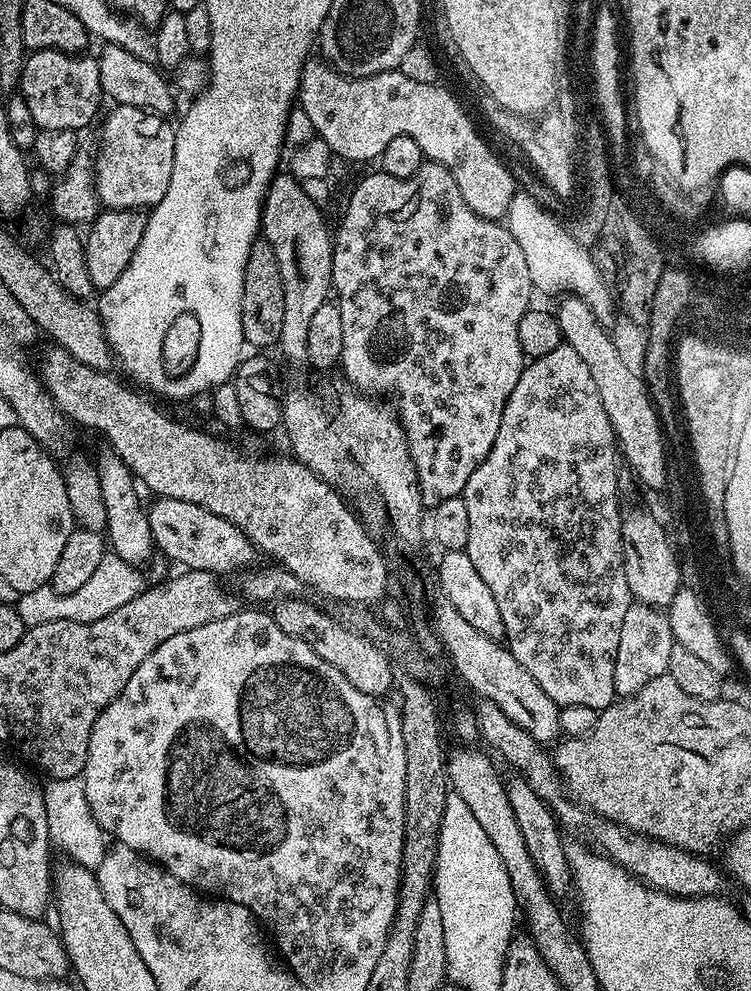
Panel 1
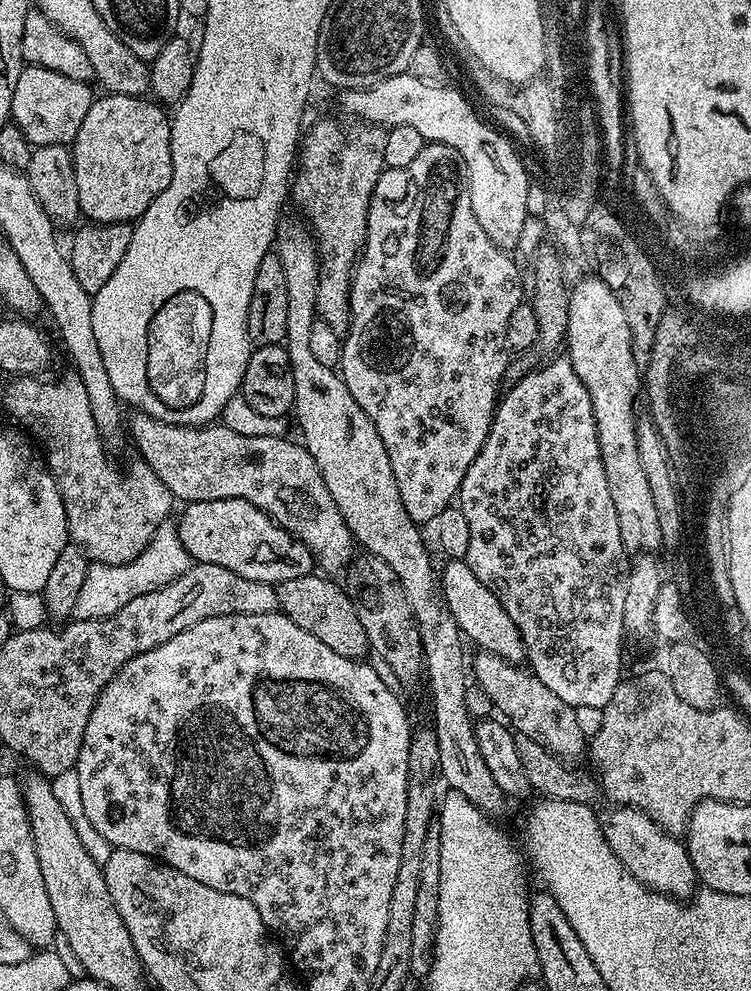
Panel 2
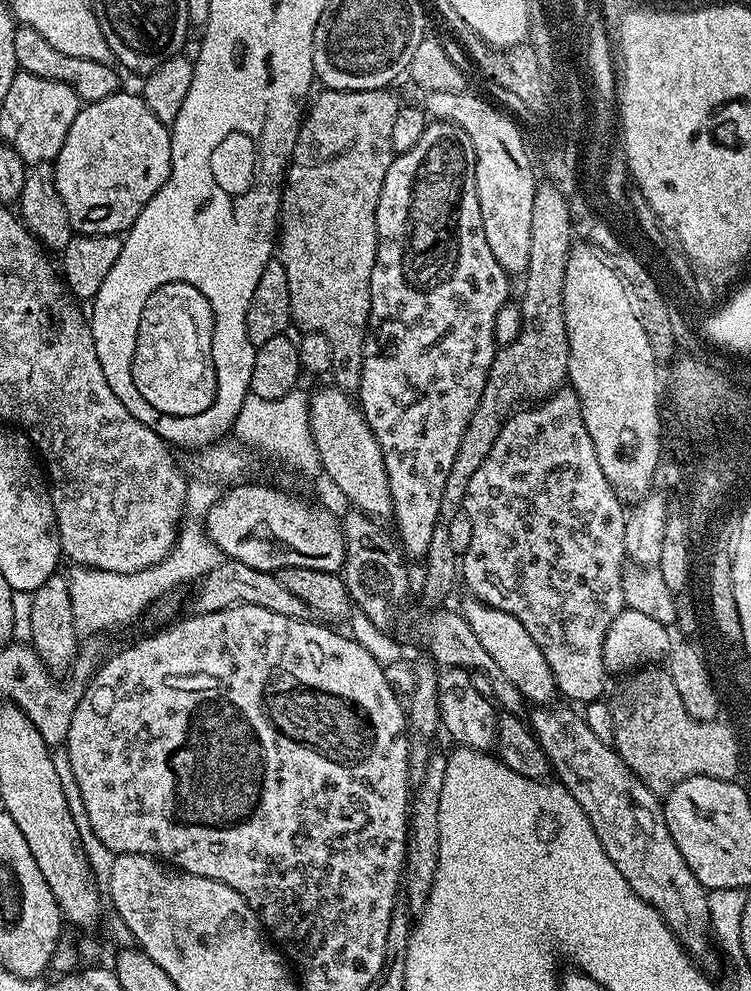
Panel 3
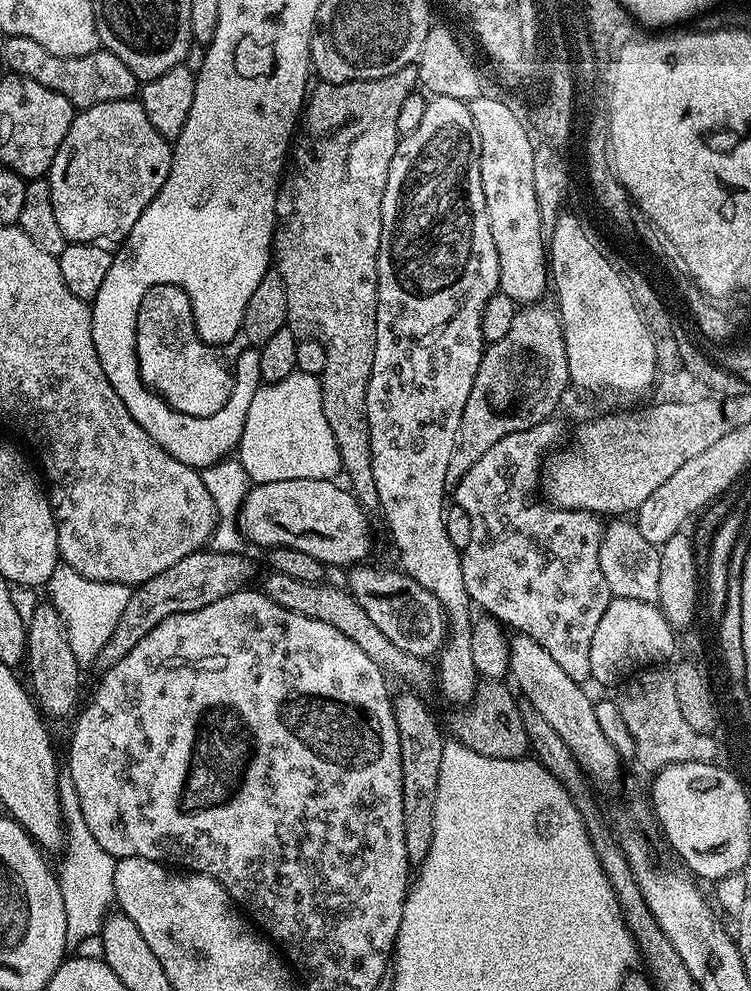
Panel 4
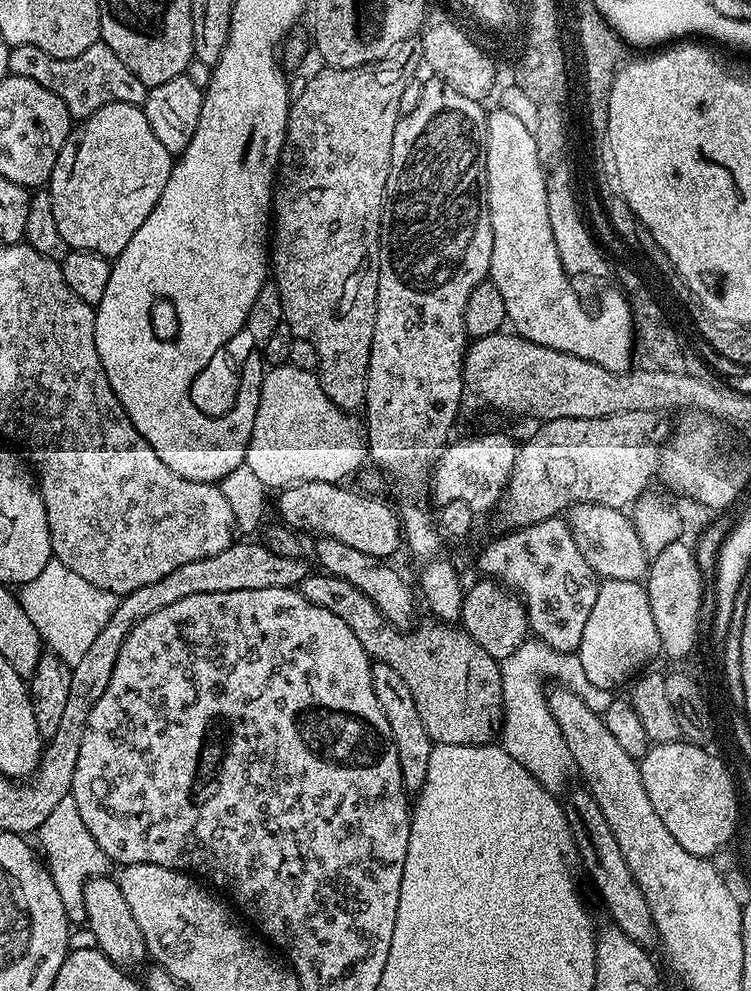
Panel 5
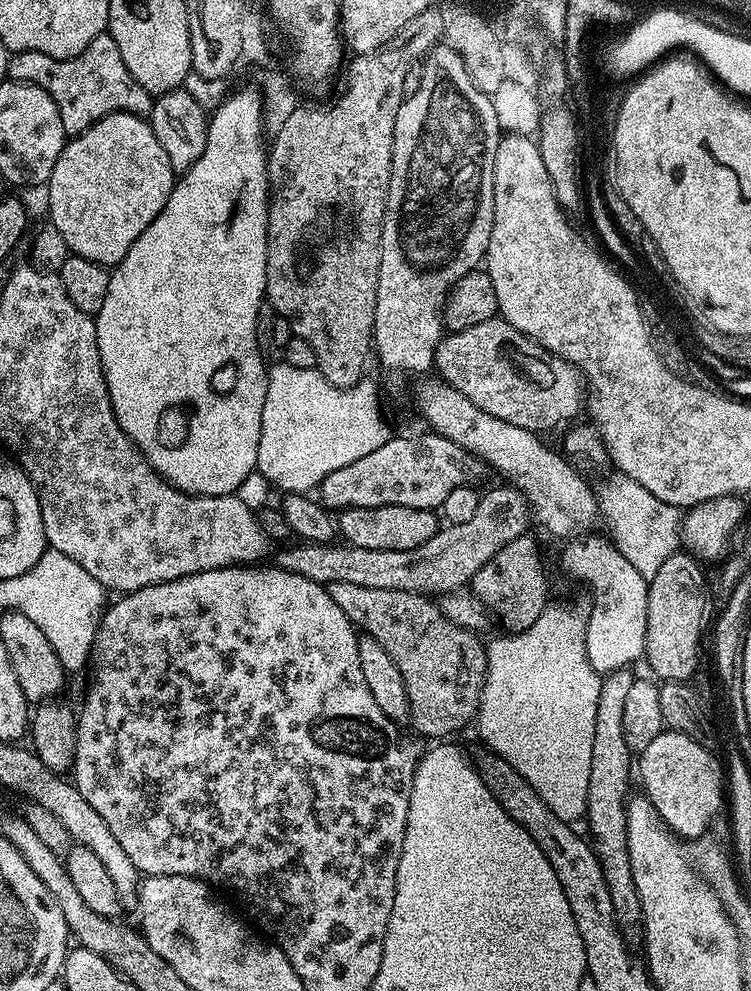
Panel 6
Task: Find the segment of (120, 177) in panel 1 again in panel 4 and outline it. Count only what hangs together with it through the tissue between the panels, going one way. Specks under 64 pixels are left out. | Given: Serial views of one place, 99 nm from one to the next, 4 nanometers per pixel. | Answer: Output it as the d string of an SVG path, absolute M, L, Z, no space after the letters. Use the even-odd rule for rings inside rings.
M139 99L102 102L77 111L46 177L54 215L66 240L73 244L123 242L130 230L134 230L134 222L142 218L142 210L146 210L158 190L162 190L171 165L172 144L150 126L150 118L146 118L146 110Z

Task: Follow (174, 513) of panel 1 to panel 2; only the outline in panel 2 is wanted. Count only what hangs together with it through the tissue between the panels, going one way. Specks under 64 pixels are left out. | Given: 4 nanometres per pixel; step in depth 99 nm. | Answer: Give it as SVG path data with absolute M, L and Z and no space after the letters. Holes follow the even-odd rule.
M222 498L221 500L194 500L183 505L184 513L176 524L178 538L189 556L197 564L226 566L242 578L251 578L253 582L266 582L273 586L286 582L290 578L302 578L313 575L314 557L312 551L296 536L291 536L281 524L269 518L258 506L242 498Z

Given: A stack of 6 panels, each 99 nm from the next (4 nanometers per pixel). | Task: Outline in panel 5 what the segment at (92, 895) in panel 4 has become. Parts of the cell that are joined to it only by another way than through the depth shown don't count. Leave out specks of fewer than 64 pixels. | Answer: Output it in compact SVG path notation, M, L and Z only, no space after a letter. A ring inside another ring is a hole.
M70 794L62 798L62 802L54 806L54 810L50 810L46 820L42 822L38 839L41 848L39 851L46 861L54 890L58 890L58 898L62 898L62 910L66 910L69 925L83 925L86 921L86 901L82 898L82 890L90 878L109 875L110 861L102 846L94 842L94 834L86 830L86 822L82 822L82 814L78 814L78 806Z

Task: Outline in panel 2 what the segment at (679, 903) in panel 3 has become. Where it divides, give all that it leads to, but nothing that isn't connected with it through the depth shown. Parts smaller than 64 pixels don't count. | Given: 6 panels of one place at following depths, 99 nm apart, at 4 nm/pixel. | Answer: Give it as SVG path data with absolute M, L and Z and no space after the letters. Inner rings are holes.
M477 651L476 657L471 657L470 672L476 675L476 684L488 695L488 700L501 712L499 715L519 735L538 742L538 746L559 756L565 762L576 762L580 755L586 752L586 737L578 727L576 709L570 707L558 694L552 693L527 667L511 664L498 654ZM616 806L611 811L608 817L603 817L602 827L606 842L610 850L614 850L618 862L622 862L626 870L630 870L630 874L652 892L673 896L681 902L691 900L698 891L698 881L687 847L677 837L662 830L662 826L658 826L645 812L627 806Z

